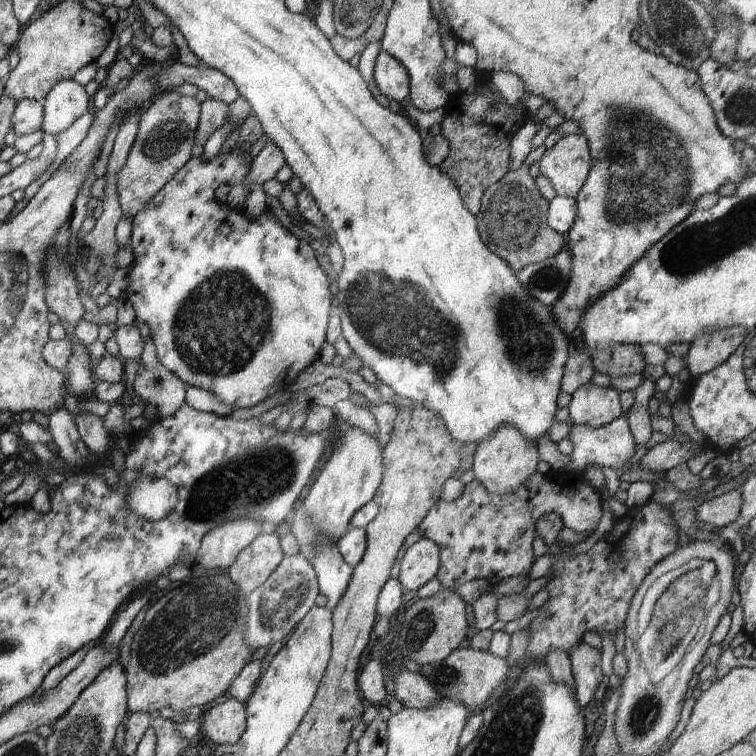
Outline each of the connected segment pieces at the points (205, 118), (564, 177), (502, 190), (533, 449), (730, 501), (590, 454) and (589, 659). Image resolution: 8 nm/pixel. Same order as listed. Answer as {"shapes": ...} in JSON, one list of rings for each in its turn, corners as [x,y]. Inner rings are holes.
{"shapes":[[[[208,97],[201,104],[201,114],[195,136],[195,144],[206,144],[211,135],[222,128],[228,118],[228,105]]],[[[580,132],[563,136],[554,146],[547,148],[540,161],[539,172],[546,176],[554,186],[557,195],[562,195],[575,199],[578,196],[586,177],[592,167],[592,157],[590,156],[586,137]]],[[[521,164],[484,191],[481,212],[476,216],[479,235],[494,254],[518,272],[530,264],[556,256],[566,247],[566,236],[550,228],[547,223],[548,207],[549,200],[540,194],[535,180],[530,176],[529,167]]],[[[510,424],[498,426],[494,434],[486,436],[486,440],[478,442],[474,451],[472,472],[475,479],[490,492],[490,494],[506,494],[514,492],[518,486],[536,472],[539,454],[534,440],[522,436],[522,432]]],[[[737,488],[708,502],[698,504],[694,510],[696,519],[705,522],[705,525],[711,528],[734,524],[740,512],[742,512],[742,494]]],[[[626,415],[614,419],[610,424],[600,426],[600,428],[590,428],[586,424],[572,423],[569,439],[572,441],[573,451],[570,455],[569,468],[563,472],[565,474],[583,473],[583,469],[592,464],[598,464],[599,467],[606,466],[606,468],[612,468],[612,470],[618,470],[618,468],[624,468],[624,466],[628,466],[628,470],[639,468],[639,463],[636,465],[628,464],[630,457],[637,449],[637,442],[631,435]]],[[[583,641],[570,648],[568,654],[575,680],[575,694],[578,703],[584,708],[594,699],[594,692],[603,677],[600,667],[601,652]]]]}

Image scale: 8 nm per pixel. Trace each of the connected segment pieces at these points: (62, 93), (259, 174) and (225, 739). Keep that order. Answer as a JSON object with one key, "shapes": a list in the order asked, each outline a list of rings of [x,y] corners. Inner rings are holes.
{"shapes":[[[[73,79],[60,80],[41,102],[44,116],[41,130],[52,136],[68,130],[80,116],[91,110],[84,86]]],[[[268,142],[259,155],[253,158],[250,172],[246,174],[242,184],[250,187],[250,184],[263,184],[274,179],[284,164],[286,161],[280,149],[274,143]]],[[[223,699],[203,714],[201,727],[205,735],[219,745],[232,745],[246,730],[244,703],[236,699]]]]}

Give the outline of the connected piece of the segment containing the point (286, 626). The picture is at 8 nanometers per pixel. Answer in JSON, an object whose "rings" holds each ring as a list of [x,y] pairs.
{"rings":[[[284,555],[278,568],[268,580],[247,595],[248,620],[246,621],[246,646],[258,655],[275,642],[282,642],[295,629],[299,622],[314,607],[314,600],[320,594],[317,574],[304,556]]]}

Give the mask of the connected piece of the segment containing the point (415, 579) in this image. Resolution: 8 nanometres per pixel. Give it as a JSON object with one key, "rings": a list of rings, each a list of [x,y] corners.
{"rings":[[[421,538],[406,550],[400,560],[398,580],[409,596],[436,576],[440,568],[439,556],[440,548],[427,538]]]}

